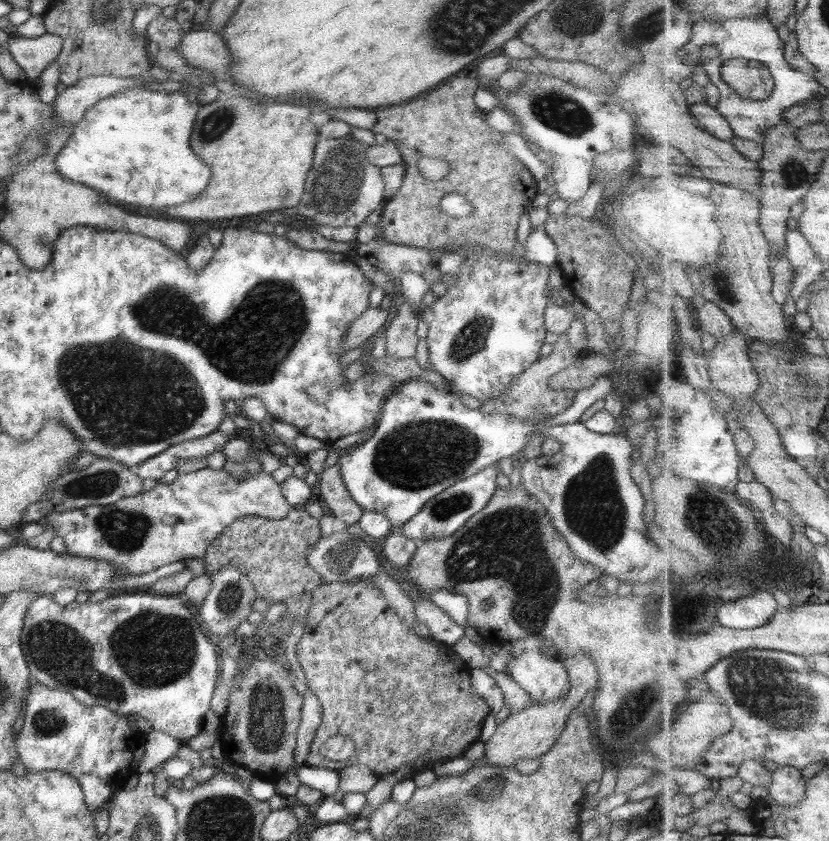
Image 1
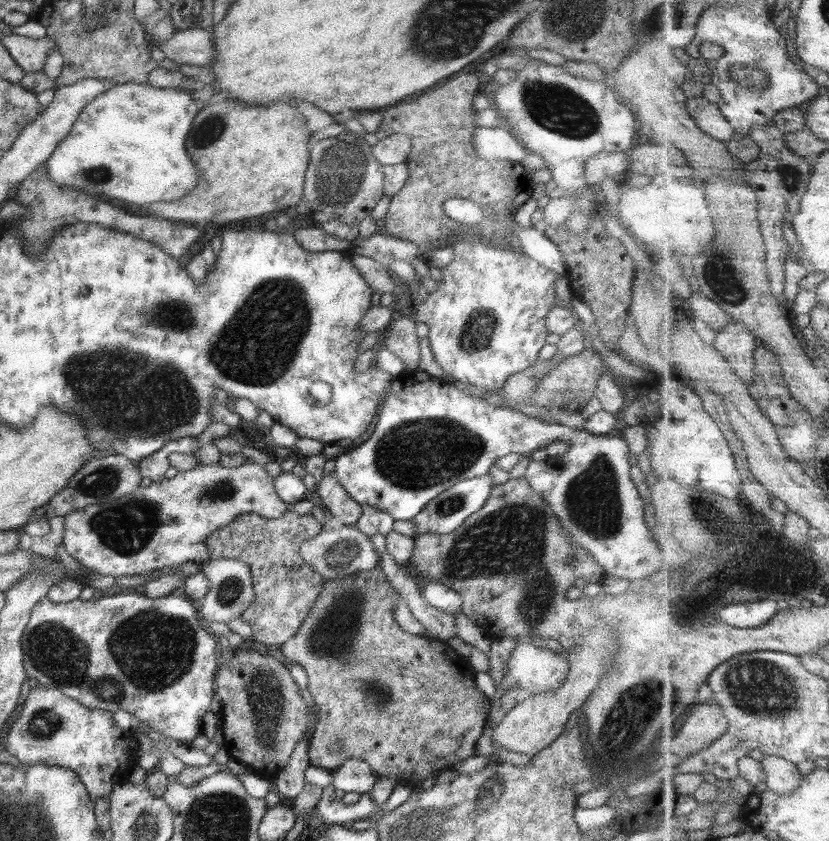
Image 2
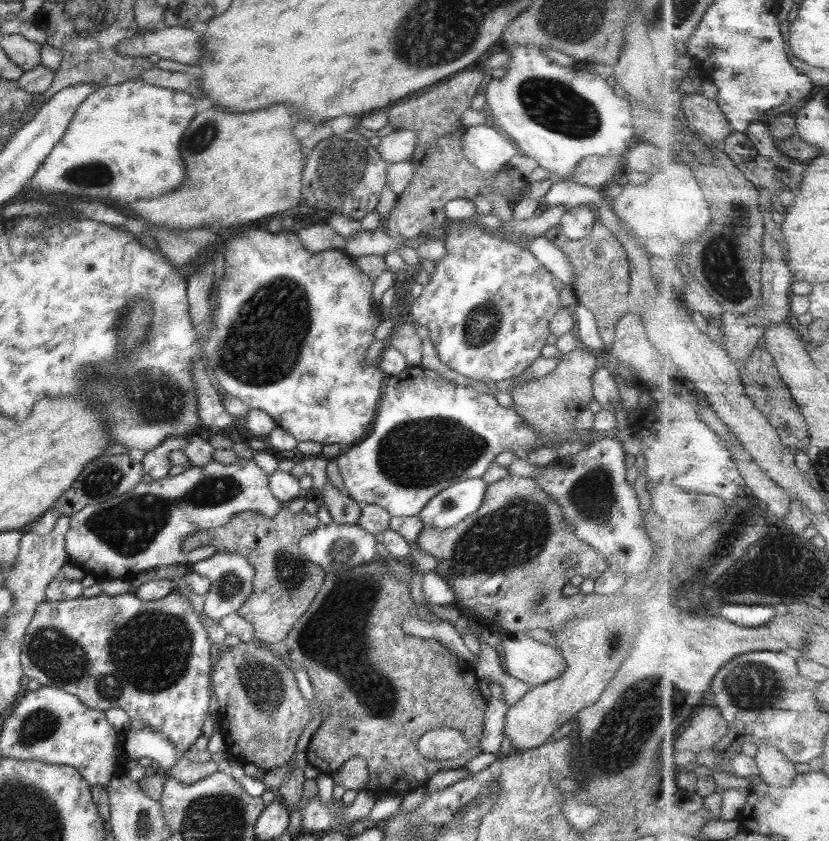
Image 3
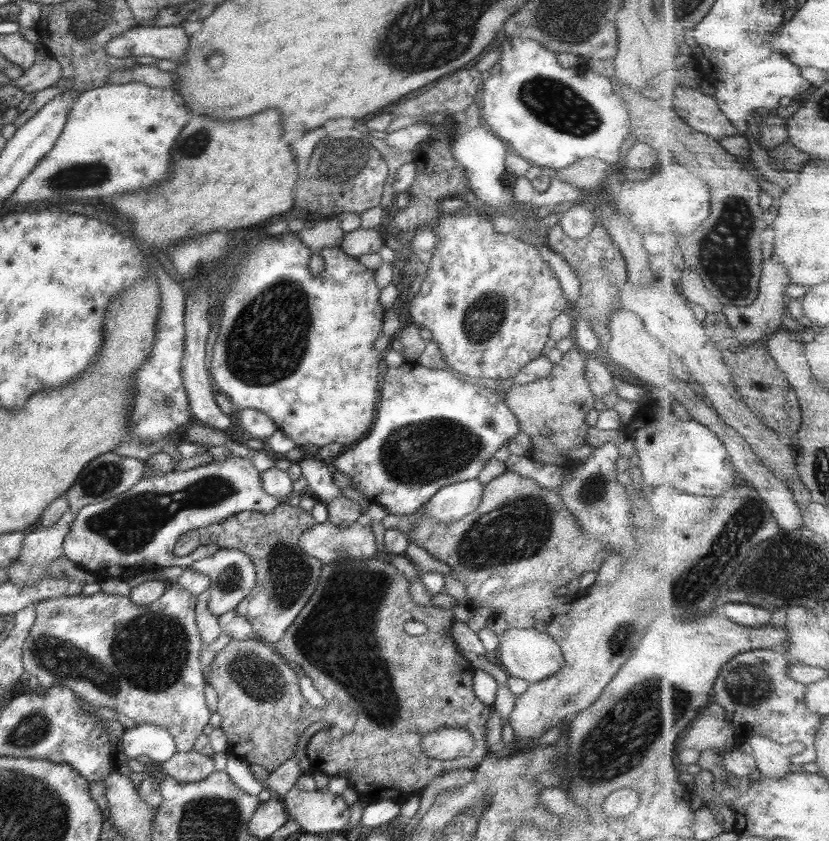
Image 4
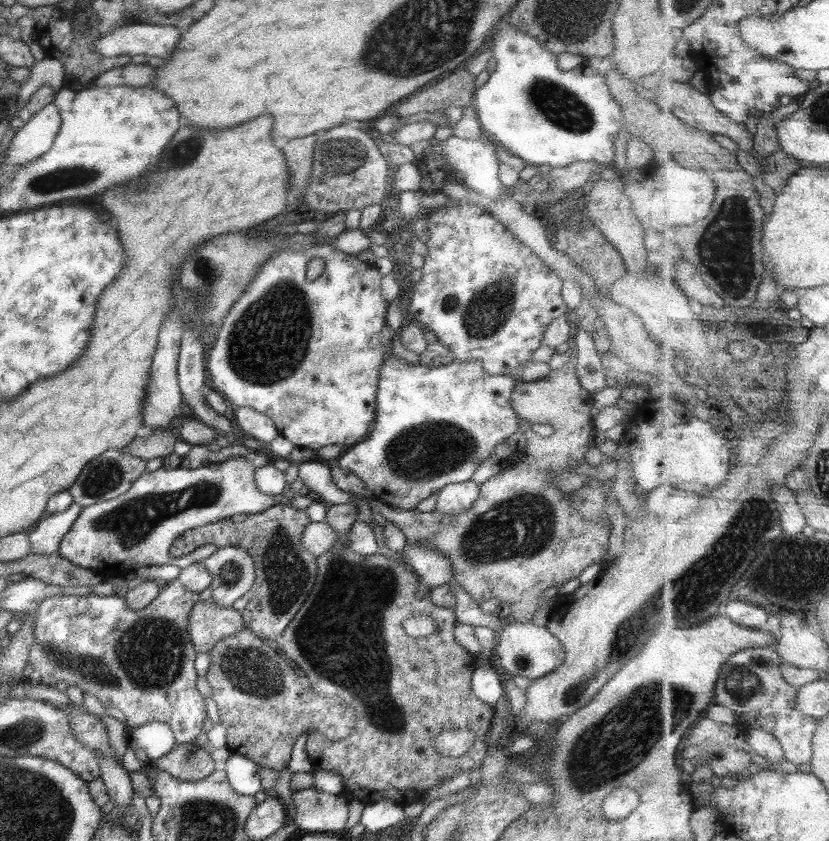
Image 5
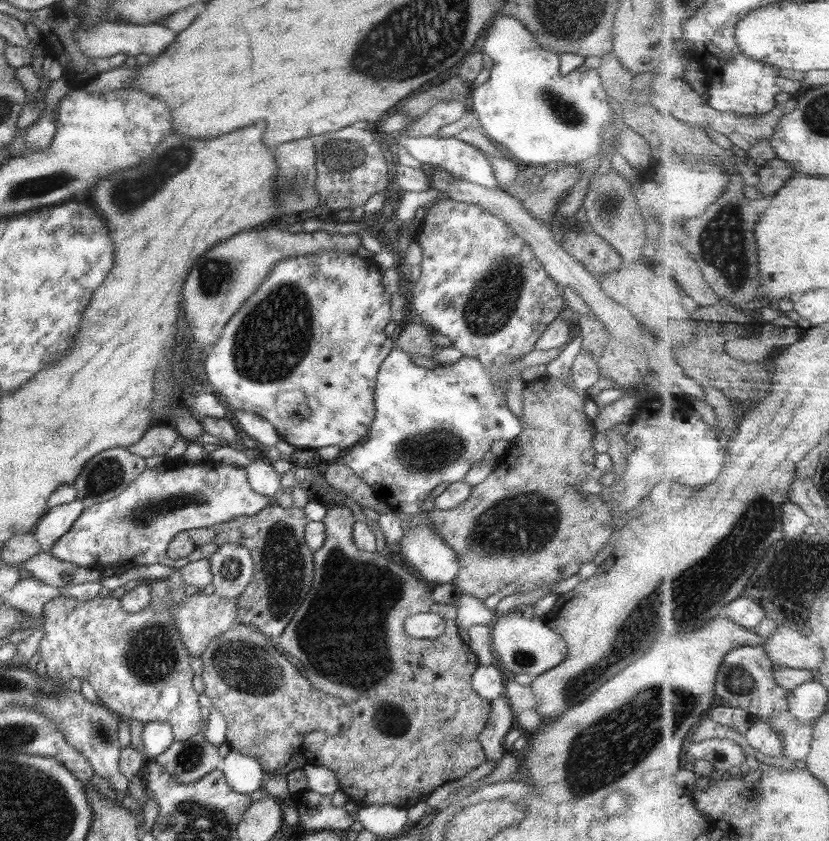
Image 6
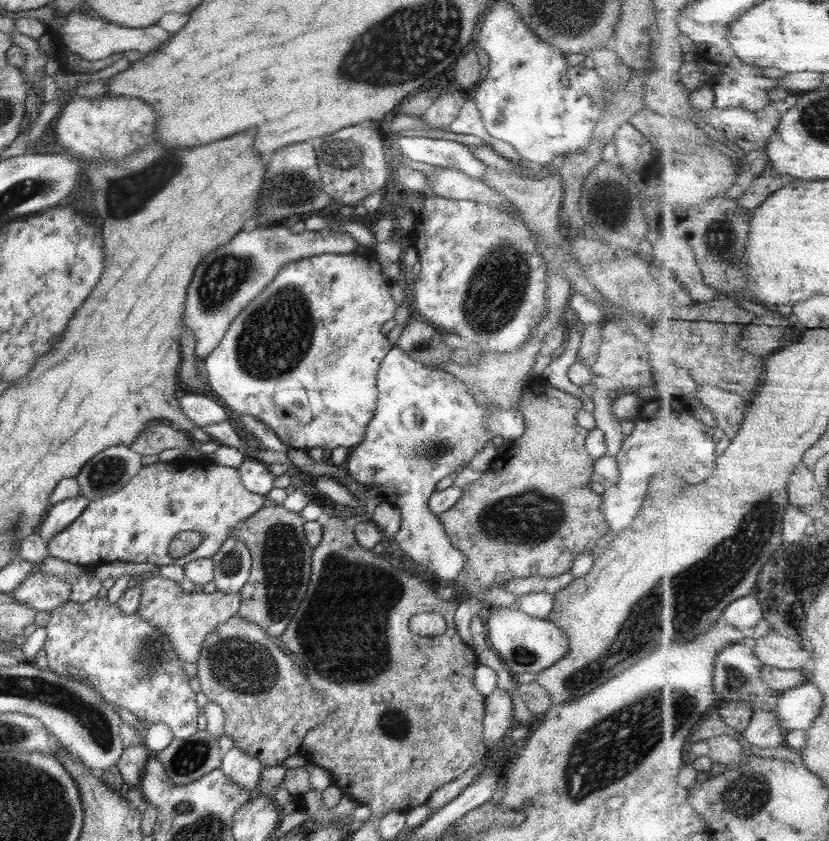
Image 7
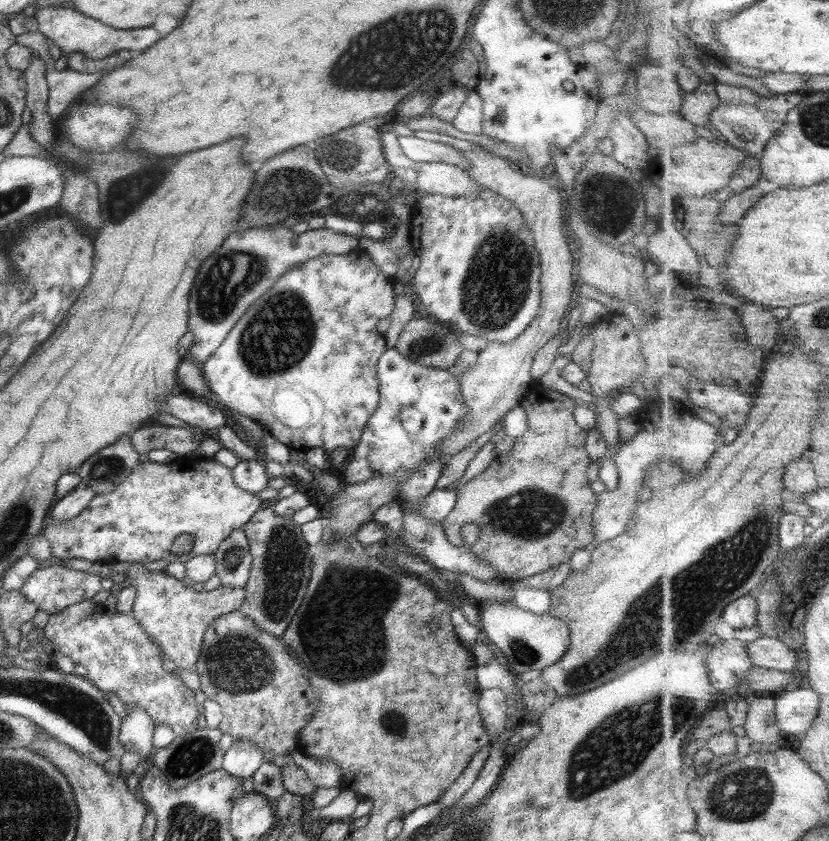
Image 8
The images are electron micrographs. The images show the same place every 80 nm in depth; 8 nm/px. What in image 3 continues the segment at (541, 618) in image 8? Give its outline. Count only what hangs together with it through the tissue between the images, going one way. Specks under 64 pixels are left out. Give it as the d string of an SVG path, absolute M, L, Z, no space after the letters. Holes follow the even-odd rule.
M501 632L500 640L503 643L504 656L500 660L503 672L515 680L524 682L527 687L545 684L547 681L555 680L563 674L565 661L556 647L539 643L525 632L515 632L507 635Z

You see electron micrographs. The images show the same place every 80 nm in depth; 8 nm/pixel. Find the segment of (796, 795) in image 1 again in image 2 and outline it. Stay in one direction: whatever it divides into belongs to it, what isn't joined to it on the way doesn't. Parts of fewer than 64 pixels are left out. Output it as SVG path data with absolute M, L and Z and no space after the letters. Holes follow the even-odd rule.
M763 756L766 786L781 796L791 796L800 786L802 775L797 766L779 756Z

